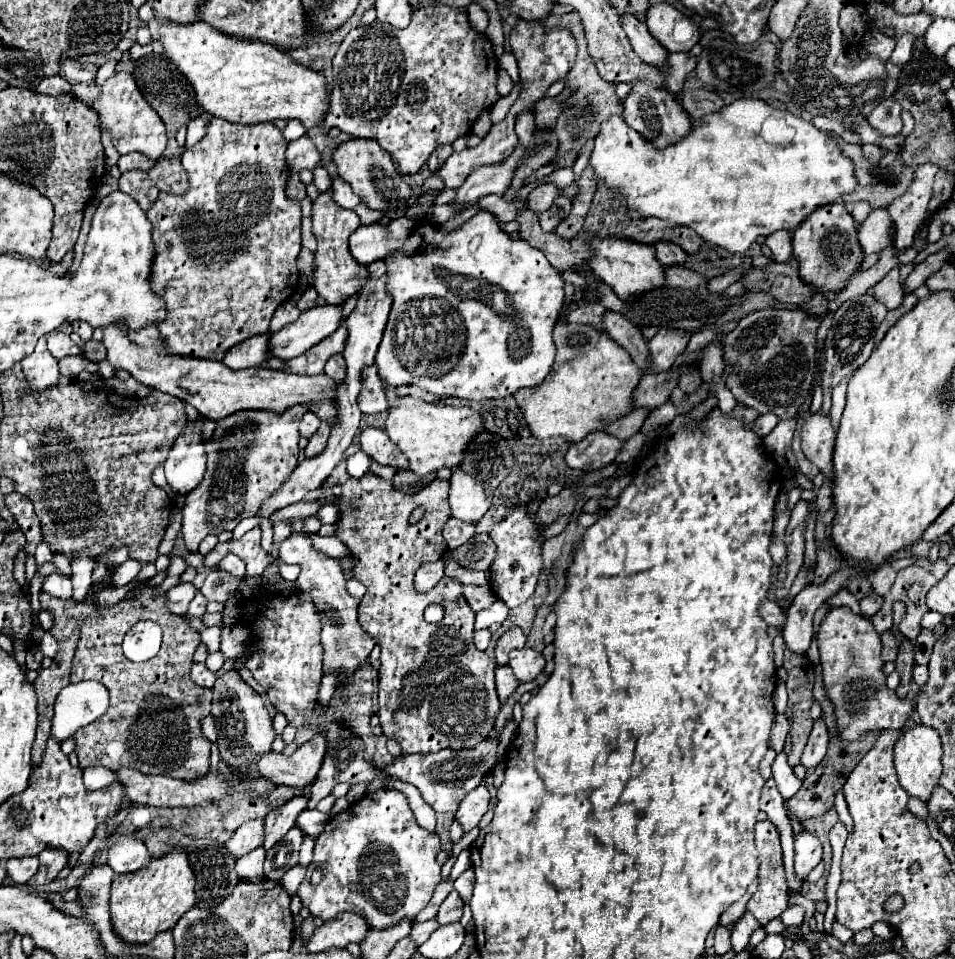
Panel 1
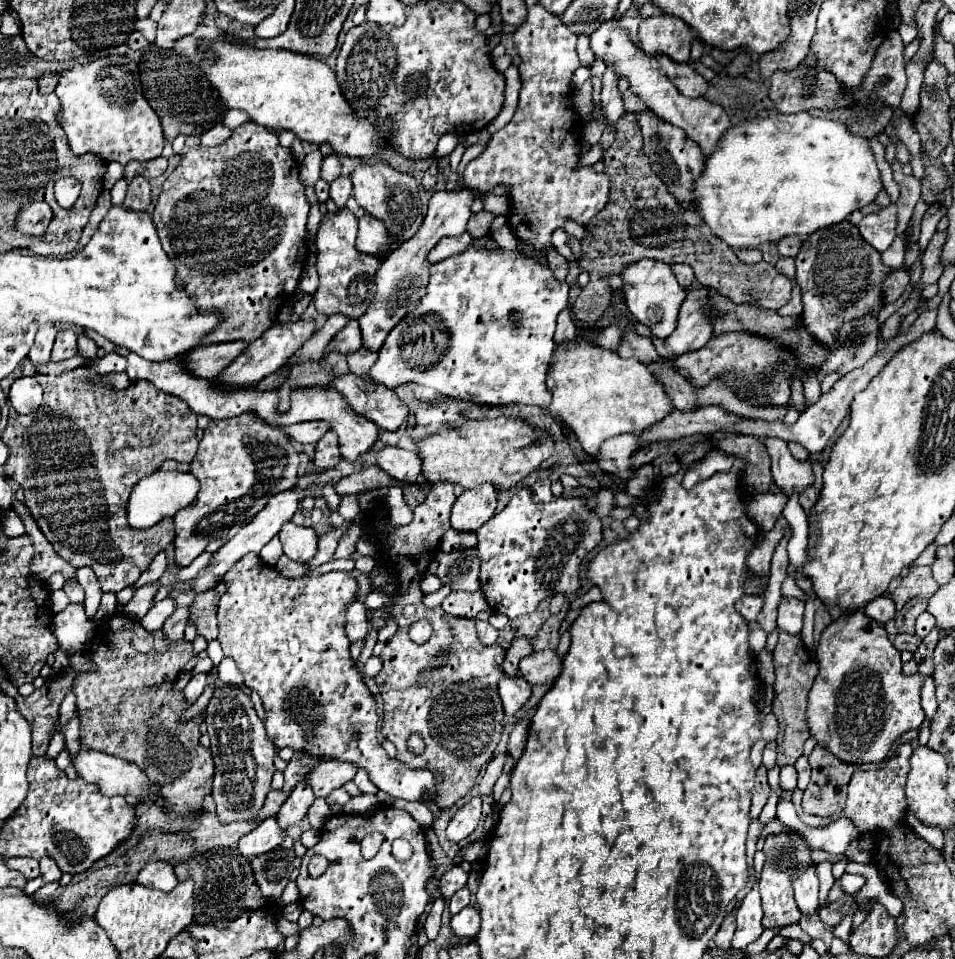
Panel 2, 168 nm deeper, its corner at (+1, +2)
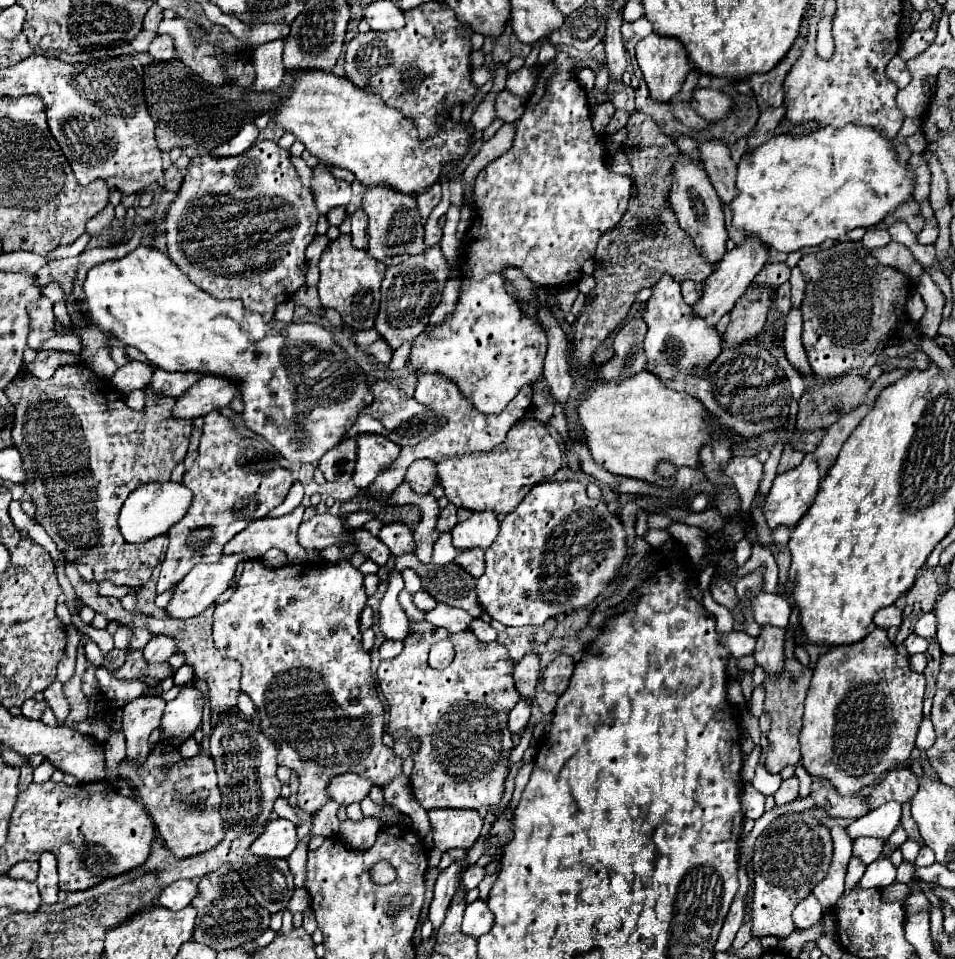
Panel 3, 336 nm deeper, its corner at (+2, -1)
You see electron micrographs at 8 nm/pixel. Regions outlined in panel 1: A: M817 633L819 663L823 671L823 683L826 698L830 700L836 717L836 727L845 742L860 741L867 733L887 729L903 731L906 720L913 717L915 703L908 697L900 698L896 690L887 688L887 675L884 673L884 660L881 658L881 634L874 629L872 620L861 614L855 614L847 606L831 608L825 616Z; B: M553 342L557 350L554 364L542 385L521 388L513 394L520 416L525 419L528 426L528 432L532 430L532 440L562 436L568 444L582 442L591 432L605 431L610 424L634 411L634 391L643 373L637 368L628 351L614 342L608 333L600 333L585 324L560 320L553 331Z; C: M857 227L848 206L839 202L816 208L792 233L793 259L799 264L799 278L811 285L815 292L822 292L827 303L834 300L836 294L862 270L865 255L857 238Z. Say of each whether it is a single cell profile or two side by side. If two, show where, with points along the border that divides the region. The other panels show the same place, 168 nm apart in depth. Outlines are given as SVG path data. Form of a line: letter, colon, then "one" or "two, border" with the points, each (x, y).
A: one
B: one
C: one

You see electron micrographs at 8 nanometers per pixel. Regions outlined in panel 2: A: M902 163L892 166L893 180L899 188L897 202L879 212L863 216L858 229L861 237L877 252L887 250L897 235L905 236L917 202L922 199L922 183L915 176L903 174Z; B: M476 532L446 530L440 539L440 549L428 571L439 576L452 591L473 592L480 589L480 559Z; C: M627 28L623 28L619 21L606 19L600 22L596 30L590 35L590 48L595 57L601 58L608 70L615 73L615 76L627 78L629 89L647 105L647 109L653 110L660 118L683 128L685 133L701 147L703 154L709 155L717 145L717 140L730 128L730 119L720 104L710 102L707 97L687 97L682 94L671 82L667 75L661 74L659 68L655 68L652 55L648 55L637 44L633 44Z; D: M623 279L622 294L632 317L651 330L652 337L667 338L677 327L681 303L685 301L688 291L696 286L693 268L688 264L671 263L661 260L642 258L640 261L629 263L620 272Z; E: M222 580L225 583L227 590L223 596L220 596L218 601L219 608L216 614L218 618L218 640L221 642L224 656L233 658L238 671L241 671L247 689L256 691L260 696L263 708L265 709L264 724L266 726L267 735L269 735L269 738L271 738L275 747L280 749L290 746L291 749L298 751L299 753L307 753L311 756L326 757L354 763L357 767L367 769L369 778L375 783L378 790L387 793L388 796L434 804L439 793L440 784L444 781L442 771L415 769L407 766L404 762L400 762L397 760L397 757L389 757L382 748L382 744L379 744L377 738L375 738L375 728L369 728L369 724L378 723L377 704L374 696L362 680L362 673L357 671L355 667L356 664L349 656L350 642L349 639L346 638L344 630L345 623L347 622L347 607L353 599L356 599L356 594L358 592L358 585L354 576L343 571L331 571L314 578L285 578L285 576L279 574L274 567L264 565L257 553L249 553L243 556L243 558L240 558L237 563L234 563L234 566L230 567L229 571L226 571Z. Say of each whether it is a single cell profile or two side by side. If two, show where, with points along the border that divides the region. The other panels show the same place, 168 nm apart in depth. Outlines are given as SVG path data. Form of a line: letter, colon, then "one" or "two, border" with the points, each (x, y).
A: two, border (896, 203), (897, 219), (896, 235)
B: two, border (475, 547), (464, 547), (448, 552), (439, 550)
C: one
D: two, border (670, 265), (670, 270), (676, 280), (687, 291)
E: one

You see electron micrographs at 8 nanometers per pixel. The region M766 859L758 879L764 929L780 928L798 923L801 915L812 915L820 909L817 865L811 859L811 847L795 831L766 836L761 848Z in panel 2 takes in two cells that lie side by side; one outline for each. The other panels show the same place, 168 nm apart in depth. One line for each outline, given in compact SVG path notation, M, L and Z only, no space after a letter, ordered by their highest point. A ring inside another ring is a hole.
M788 831L766 836L761 850L767 859L757 884L763 910L762 926L764 929L772 929L794 925L798 923L802 914L795 902L792 881L808 863L813 863L811 859L813 849L801 835L795 831Z
M808 863L792 881L795 902L802 915L812 915L820 909L818 898L820 883L817 871L815 863Z

